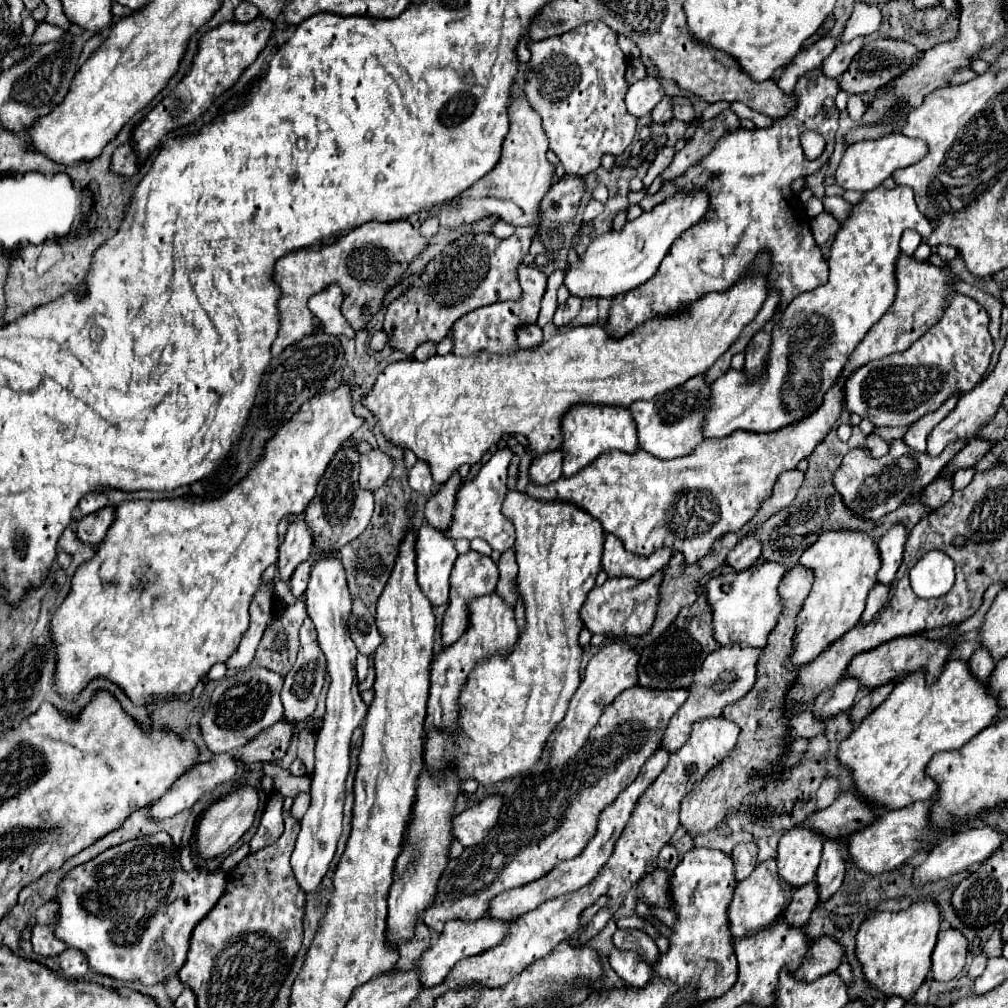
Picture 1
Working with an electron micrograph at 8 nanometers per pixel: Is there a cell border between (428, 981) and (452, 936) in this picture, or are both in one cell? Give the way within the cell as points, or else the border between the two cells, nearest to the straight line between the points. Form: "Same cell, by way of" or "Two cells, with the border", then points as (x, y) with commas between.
Same cell, by way of (443, 960)

